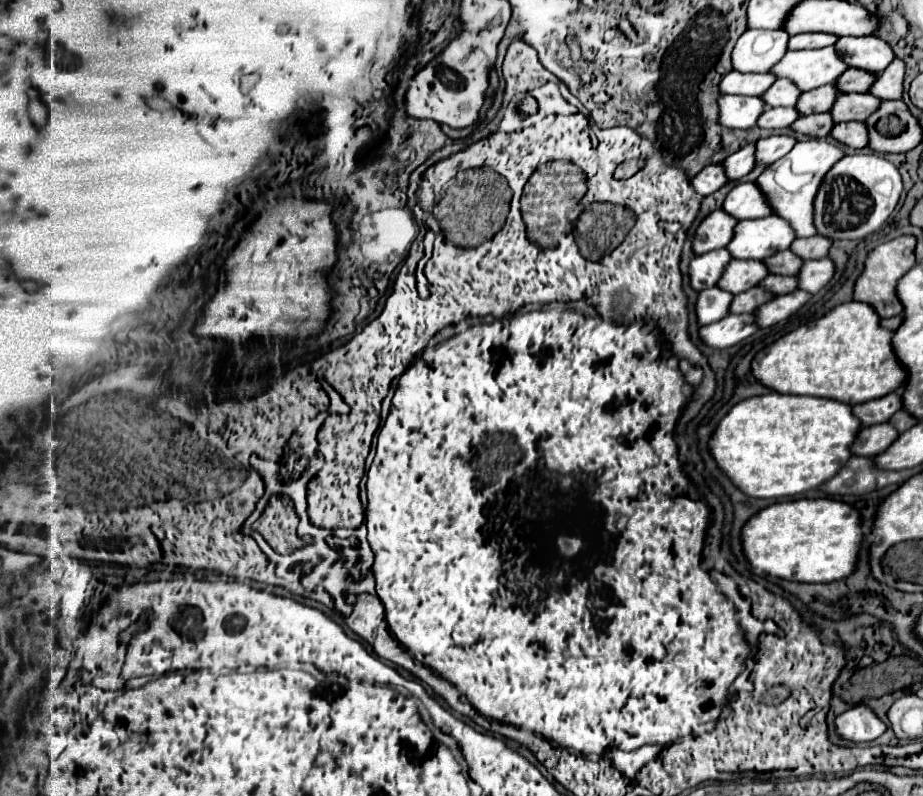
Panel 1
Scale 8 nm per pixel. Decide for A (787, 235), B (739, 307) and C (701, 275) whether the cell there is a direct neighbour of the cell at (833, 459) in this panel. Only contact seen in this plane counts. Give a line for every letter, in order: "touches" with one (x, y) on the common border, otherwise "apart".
A: apart
B: apart
C: apart

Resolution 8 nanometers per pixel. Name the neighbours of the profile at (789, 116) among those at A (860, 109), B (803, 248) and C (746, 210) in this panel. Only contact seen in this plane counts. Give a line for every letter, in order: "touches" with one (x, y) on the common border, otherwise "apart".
A: apart
B: apart
C: apart

